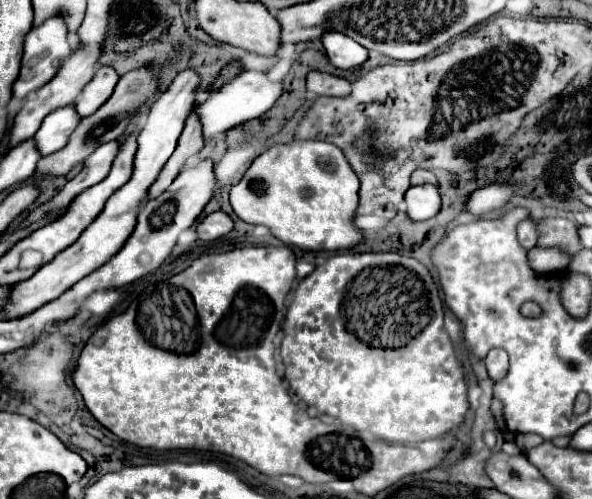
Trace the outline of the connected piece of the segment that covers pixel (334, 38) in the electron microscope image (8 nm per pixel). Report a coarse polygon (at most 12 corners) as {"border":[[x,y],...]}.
{"border":[[345,34],[321,38],[329,62],[353,70],[367,50]]}

